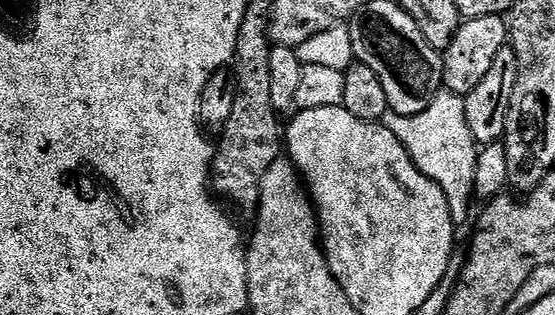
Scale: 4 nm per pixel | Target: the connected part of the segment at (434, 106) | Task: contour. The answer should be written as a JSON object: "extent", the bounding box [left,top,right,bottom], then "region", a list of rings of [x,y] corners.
{"extent":[382,90,478,214],"region":[[[441,90],[430,102],[430,106],[426,106],[426,110],[413,116],[403,116],[390,110],[382,123],[396,135],[398,142],[402,142],[418,170],[442,186],[453,214],[459,213],[460,196],[473,195],[472,183],[478,151],[477,142],[470,134],[470,126],[466,122],[464,97]]]}

